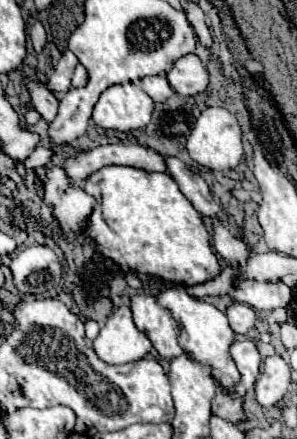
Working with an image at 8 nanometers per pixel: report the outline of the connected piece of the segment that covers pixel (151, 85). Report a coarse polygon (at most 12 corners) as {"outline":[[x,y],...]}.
{"outline":[[145,77],[141,85],[155,103],[175,93],[165,77]]}

